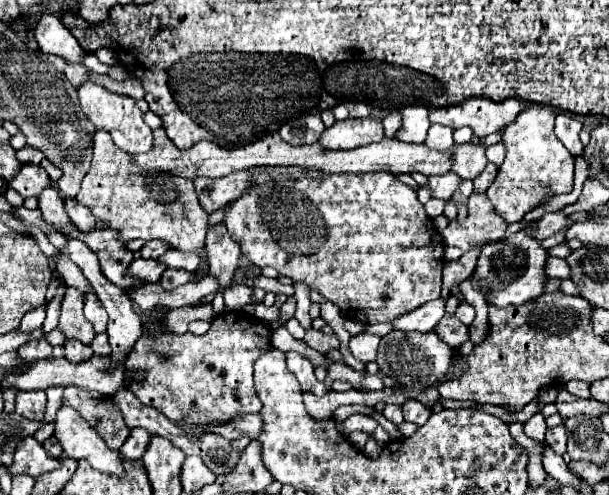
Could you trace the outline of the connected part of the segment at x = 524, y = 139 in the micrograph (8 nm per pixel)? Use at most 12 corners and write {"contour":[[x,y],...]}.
{"contour":[[529,105],[501,133],[487,195],[507,223],[573,189],[555,109]]}

